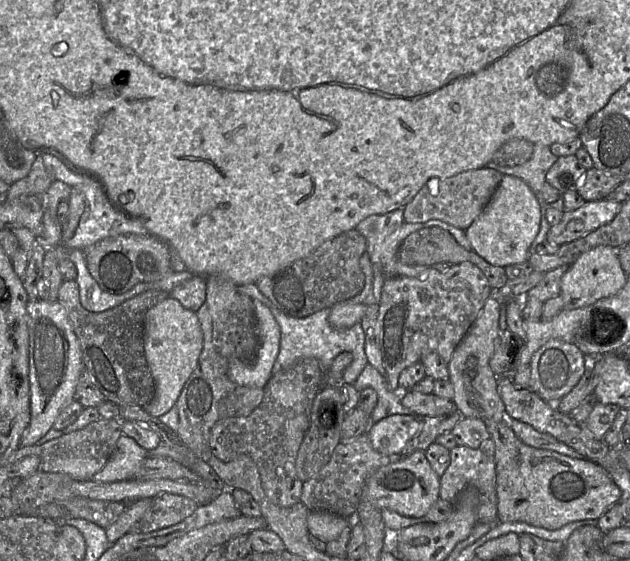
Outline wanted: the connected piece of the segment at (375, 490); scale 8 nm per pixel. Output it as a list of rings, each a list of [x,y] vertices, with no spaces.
[[[414,451],[376,470],[367,480],[361,499],[376,508],[388,509],[407,517],[423,517],[440,498],[440,477],[430,466],[424,451]]]

